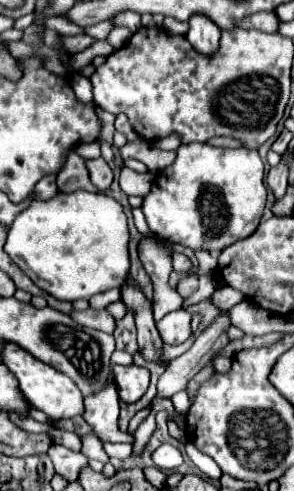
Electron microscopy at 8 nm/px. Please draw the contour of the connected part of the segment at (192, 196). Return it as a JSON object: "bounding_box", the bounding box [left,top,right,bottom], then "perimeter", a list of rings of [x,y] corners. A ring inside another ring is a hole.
{"bounding_box":[142,143,266,251],"perimeter":[[[192,143],[178,147],[176,161],[158,173],[152,191],[144,197],[142,211],[152,233],[194,251],[222,251],[256,231],[266,195],[264,163],[258,151]],[[214,205],[222,205],[226,213],[214,213]]]}

